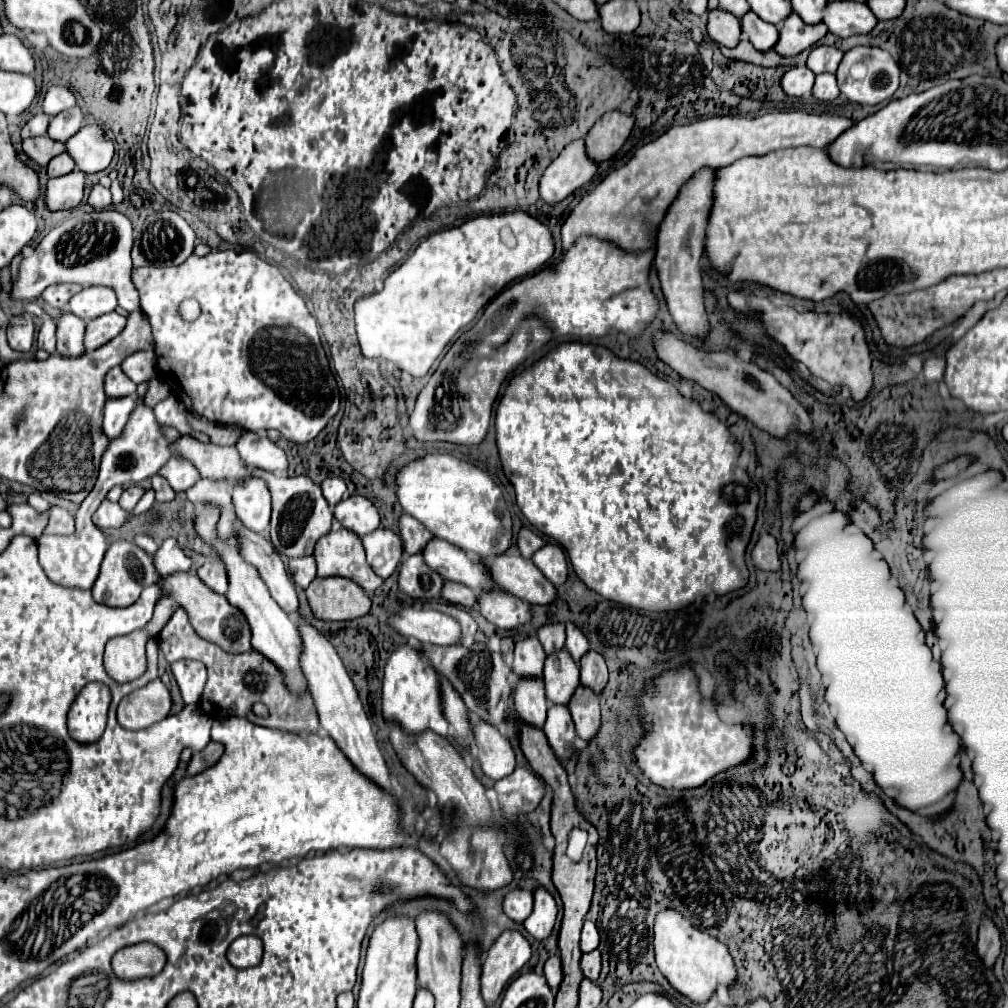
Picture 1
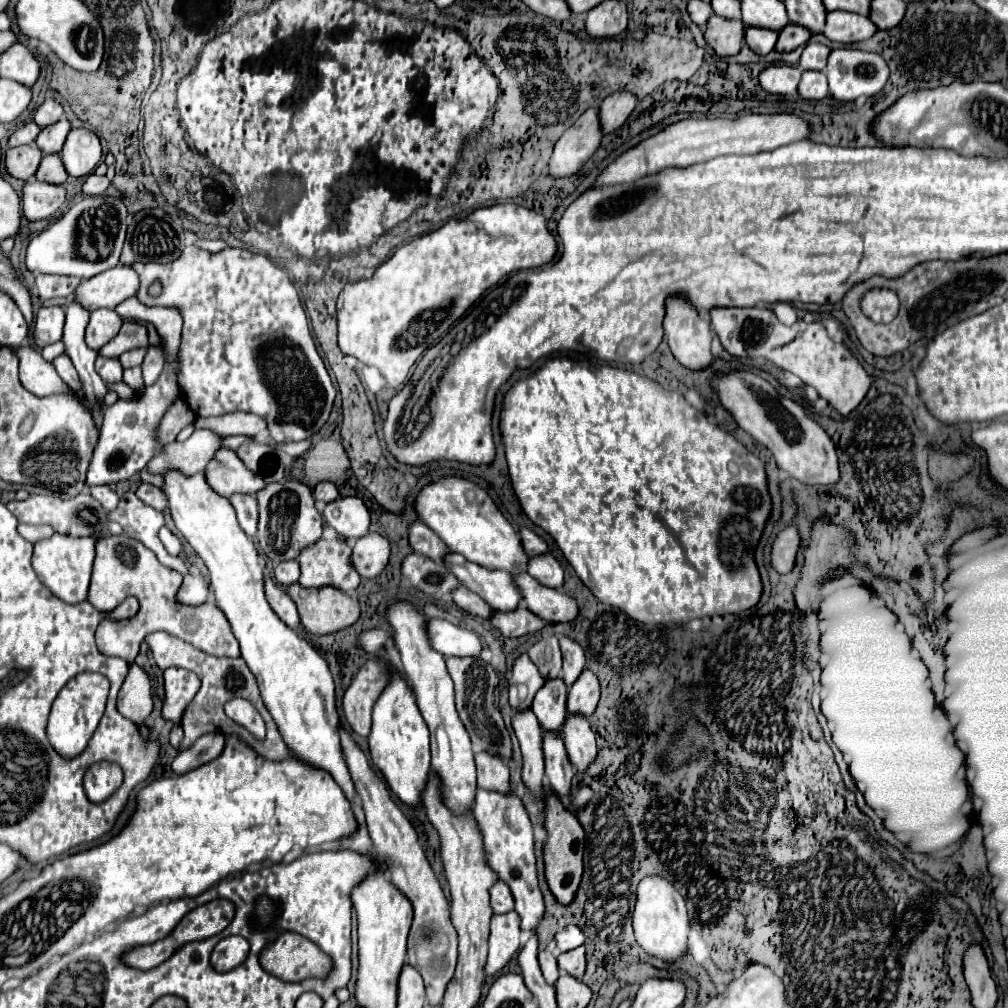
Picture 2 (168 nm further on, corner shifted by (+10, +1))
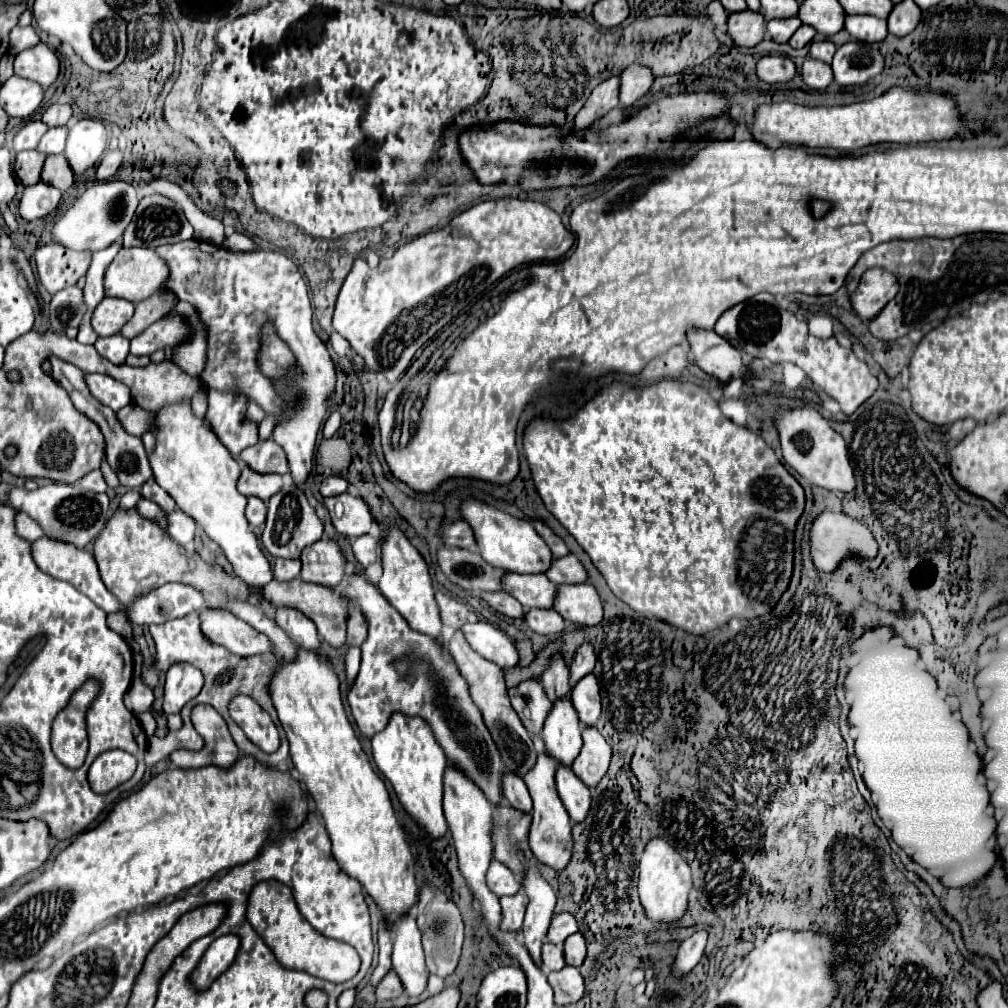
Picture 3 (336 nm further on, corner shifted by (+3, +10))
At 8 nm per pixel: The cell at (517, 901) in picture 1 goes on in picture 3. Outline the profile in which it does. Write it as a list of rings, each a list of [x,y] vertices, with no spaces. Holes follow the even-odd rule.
[[[497,860],[491,862],[491,868],[489,868],[489,872],[487,872],[487,886],[489,886],[491,892],[497,894],[499,898],[501,898],[501,896],[513,896],[513,894],[517,894],[519,888],[521,888],[521,884],[519,884],[517,878],[513,876],[513,872],[511,872],[505,864],[501,864],[501,862],[497,862]]]

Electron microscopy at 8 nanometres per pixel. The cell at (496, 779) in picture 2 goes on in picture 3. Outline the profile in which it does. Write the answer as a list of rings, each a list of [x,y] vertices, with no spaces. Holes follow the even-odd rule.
[[[503,772],[501,786],[503,786],[505,800],[513,808],[523,810],[523,812],[531,812],[531,796],[529,796],[529,790],[527,790],[521,776],[517,776],[515,772]]]

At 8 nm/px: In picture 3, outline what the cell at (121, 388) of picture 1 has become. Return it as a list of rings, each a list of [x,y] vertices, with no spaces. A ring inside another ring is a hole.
[[[121,334],[115,336],[107,336],[107,338],[97,338],[95,342],[97,352],[107,358],[113,364],[123,364],[127,354],[129,354],[129,340],[123,338]]]

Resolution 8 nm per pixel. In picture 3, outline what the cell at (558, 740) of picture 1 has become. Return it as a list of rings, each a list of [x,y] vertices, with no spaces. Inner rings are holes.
[[[565,764],[557,766],[555,782],[557,782],[559,798],[563,800],[569,816],[575,822],[581,822],[587,816],[589,806],[591,806],[589,788],[583,784],[583,780],[579,780],[579,776],[575,776],[571,766],[565,766]]]

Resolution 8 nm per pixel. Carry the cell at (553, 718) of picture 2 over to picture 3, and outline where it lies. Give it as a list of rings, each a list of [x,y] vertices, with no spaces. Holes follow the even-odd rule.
[[[563,696],[553,702],[545,726],[543,726],[543,742],[547,754],[557,758],[563,764],[573,764],[575,756],[579,754],[583,740],[581,740],[583,724],[575,714],[571,698]]]

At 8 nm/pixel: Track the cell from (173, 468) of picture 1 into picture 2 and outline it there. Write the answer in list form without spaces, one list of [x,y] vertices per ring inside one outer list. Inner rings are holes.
[[[196,429],[184,443],[168,443],[148,463],[150,473],[162,475],[168,469],[180,469],[186,475],[204,471],[208,461],[222,449],[222,437],[210,429]]]

